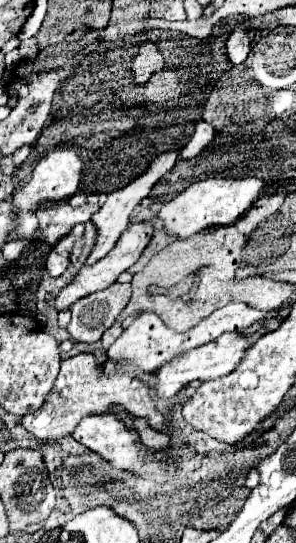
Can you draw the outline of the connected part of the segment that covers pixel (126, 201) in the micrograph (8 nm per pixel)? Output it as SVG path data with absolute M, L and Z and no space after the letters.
M168 151L166 155L160 155L158 159L154 159L154 163L148 167L148 171L146 171L144 175L140 175L134 183L130 183L130 185L128 185L126 189L122 189L122 191L114 191L114 193L108 195L106 203L100 207L100 213L94 213L94 215L92 215L92 223L94 223L98 235L96 235L96 243L94 243L94 247L92 247L92 253L90 253L88 259L86 259L86 265L94 265L96 261L100 261L104 255L110 253L110 249L116 245L116 241L120 239L120 235L122 235L124 229L128 227L128 223L130 223L128 217L130 217L132 209L134 209L136 205L140 205L140 201L142 201L144 197L148 197L150 189L164 177L164 173L168 173L168 171L174 167L176 159L178 159L178 153L176 153L176 151Z

